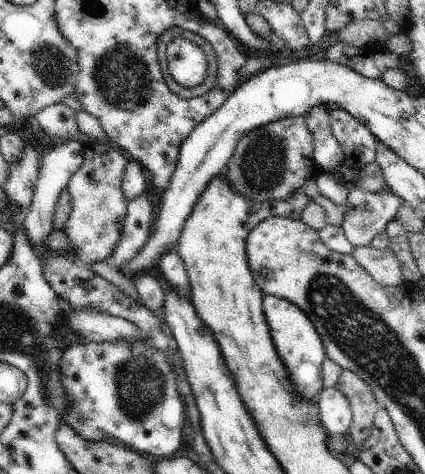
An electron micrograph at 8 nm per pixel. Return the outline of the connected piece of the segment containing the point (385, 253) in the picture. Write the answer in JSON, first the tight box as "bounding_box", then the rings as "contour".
{"bounding_box":[352,245,404,286],"contour":[[[370,245],[354,246],[352,256],[382,286],[398,286],[404,282],[398,255],[391,248],[377,249]]]}

